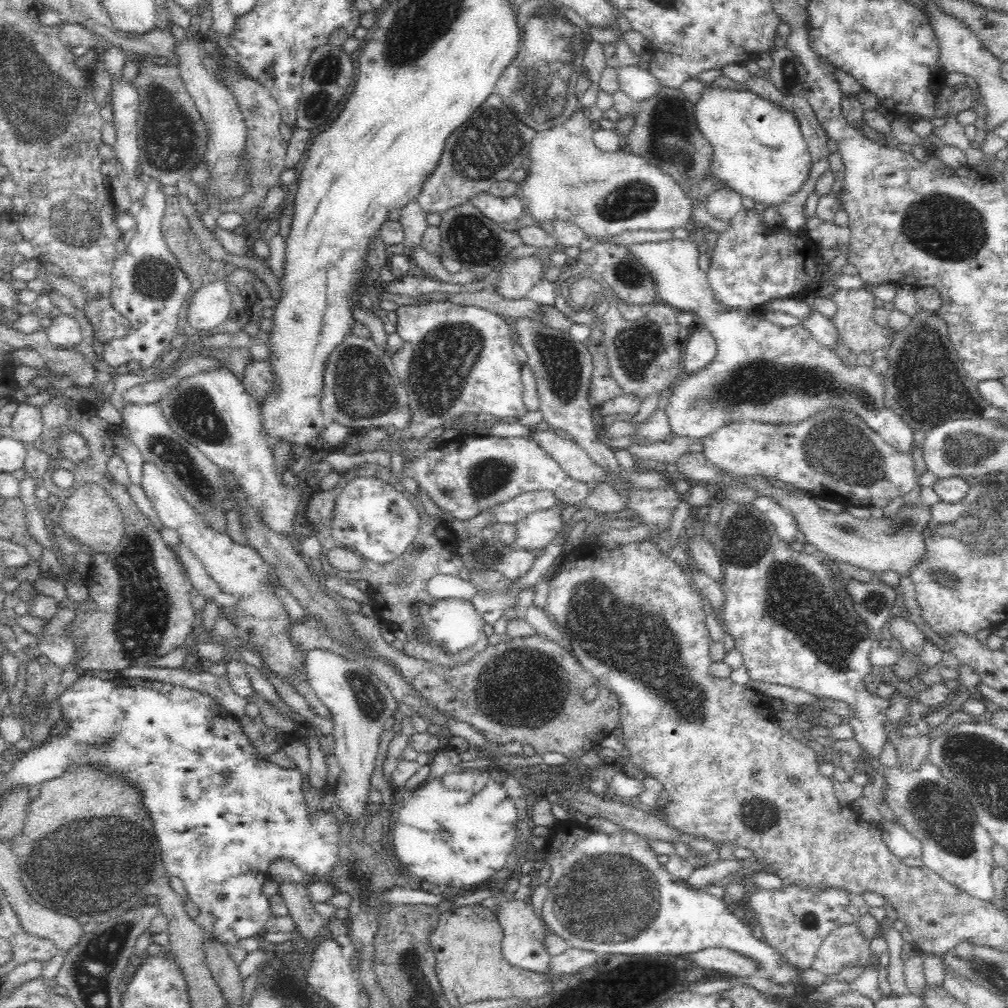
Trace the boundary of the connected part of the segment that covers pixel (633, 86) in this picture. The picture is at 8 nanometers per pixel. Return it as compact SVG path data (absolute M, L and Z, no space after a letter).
M636 64L621 65L613 71L617 81L618 91L624 92L633 102L651 98L661 87L648 69Z

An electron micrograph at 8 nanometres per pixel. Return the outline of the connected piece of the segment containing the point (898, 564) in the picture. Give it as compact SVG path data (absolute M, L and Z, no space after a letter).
M762 479L750 481L744 488L749 486L761 489L763 496L778 495L778 497L782 497L784 507L788 507L796 515L796 521L802 527L803 541L816 546L818 553L869 571L876 578L883 572L895 572L900 579L904 576L911 577L912 572L920 568L921 562L929 555L925 530L934 522L935 513L933 507L926 506L921 500L900 506L896 510L895 518L890 518L890 516L855 518L847 511L828 512L814 502L813 496L809 494L793 495Z

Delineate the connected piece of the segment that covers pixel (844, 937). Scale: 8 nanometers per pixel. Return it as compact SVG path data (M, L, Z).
M844 926L834 930L825 940L822 940L819 950L817 951L816 960L814 960L813 968L827 975L833 977L841 970L848 967L864 966L872 956L872 951L869 948L870 940L865 940L861 935L861 930L858 926Z

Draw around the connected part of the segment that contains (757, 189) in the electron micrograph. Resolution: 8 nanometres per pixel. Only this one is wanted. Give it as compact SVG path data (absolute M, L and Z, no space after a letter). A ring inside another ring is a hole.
M715 82L705 84L698 101L694 103L694 118L700 132L712 147L710 172L718 177L725 186L737 190L755 202L771 205L786 200L808 176L810 153L807 140L801 131L798 115L790 109L748 90L722 88Z

